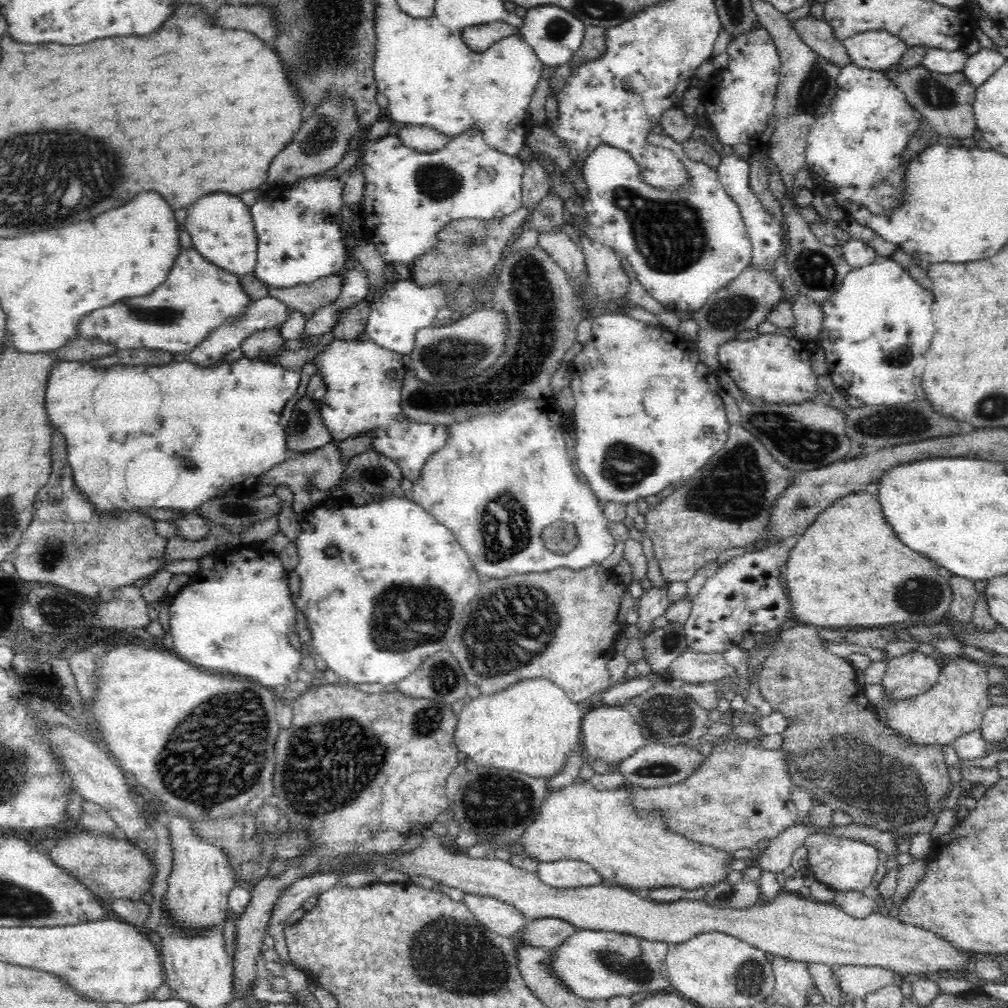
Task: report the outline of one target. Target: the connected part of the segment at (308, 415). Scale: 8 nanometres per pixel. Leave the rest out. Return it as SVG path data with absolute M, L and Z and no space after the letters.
M308 395L302 396L294 405L285 433L288 449L300 453L320 448L333 439L322 421L320 402Z

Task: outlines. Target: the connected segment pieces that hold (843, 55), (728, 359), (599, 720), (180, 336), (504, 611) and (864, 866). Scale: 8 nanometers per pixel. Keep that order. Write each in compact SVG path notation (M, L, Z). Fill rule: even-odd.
M808 15L792 22L792 27L802 37L802 41L821 58L842 67L851 64L850 55L846 53L843 41L834 37L834 29L828 21L818 20Z
M760 334L753 340L728 340L718 348L718 360L741 394L763 398L772 404L800 404L816 399L817 375L810 365L810 352L796 336Z
M604 706L585 711L581 724L581 741L588 758L601 760L607 764L620 762L625 758L634 756L634 752L638 752L640 748L647 745L641 726L634 721L630 712L626 711L623 706Z
M195 247L182 248L166 282L149 295L120 299L84 316L78 336L112 344L120 349L160 349L172 354L190 354L219 327L240 321L250 304L240 277L211 264Z
M602 565L580 570L553 568L546 572L516 574L490 582L483 579L480 592L472 599L472 604L466 608L460 620L460 632L450 641L448 649L458 659L470 685L476 685L481 694L492 695L526 678L550 678L570 700L584 706L596 692L601 693L612 686L608 662L616 653L616 638L626 628L625 617L630 610L638 608L639 599L630 595L629 587L622 583L618 575L614 575L612 568L606 569ZM534 592L542 592L544 598L534 598ZM522 600L528 608L540 604L540 614L536 616L534 610L522 610Z
M822 829L804 841L804 846L808 850L808 867L816 881L842 892L862 891L875 884L872 878L878 866L878 848L861 840L838 838L835 834L821 834L821 832Z

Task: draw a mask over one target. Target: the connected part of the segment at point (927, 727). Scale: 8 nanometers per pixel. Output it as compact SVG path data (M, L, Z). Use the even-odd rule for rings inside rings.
M968 658L952 660L941 669L938 682L924 694L908 700L887 698L880 685L865 685L865 696L872 705L882 708L888 724L916 745L952 745L958 738L981 728L986 710L990 708L989 694L995 691L989 686L988 666Z

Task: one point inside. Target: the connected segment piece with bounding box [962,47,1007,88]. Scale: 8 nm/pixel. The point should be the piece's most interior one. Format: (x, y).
(980, 66)

